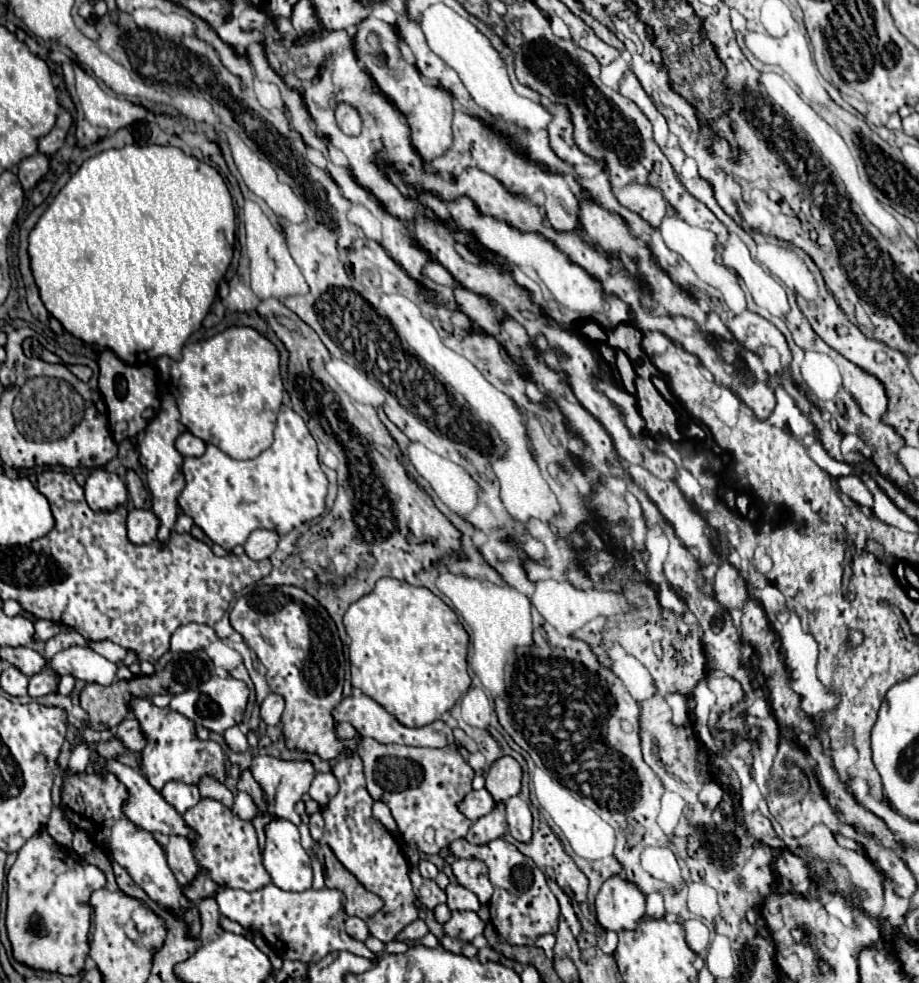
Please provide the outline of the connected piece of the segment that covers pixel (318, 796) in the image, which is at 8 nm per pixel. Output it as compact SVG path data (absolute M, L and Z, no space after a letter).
M317 772L313 782L311 782L311 788L309 788L309 796L319 802L321 806L327 804L327 800L331 800L331 796L335 796L337 792L337 780L331 772Z

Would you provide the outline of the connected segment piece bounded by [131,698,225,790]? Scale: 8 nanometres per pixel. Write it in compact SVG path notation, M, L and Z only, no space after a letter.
M135 698L131 702L131 712L139 720L143 734L147 736L149 744L143 750L143 768L147 774L149 784L155 790L161 790L167 780L181 780L185 784L197 784L205 774L225 782L225 754L221 746L213 740L197 740L195 738L195 724L187 720L183 714L167 708L157 708L145 698Z

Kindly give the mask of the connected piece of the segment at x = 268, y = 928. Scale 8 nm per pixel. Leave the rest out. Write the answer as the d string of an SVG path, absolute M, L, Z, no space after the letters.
M275 884L267 888L245 892L233 888L219 888L215 900L221 908L221 914L233 922L239 922L243 928L253 928L261 932L267 944L275 950L281 958L301 960L305 964L315 964L327 956L327 952L355 952L359 956L375 956L363 942L345 934L343 924L345 912L343 909L343 892L321 888L321 890L303 890L303 892L285 892Z

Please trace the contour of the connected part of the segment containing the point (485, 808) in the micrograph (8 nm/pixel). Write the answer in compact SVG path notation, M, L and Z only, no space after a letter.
M483 788L483 790L471 790L465 800L459 804L459 810L469 818L469 820L477 820L485 814L489 814L495 806L493 796Z

